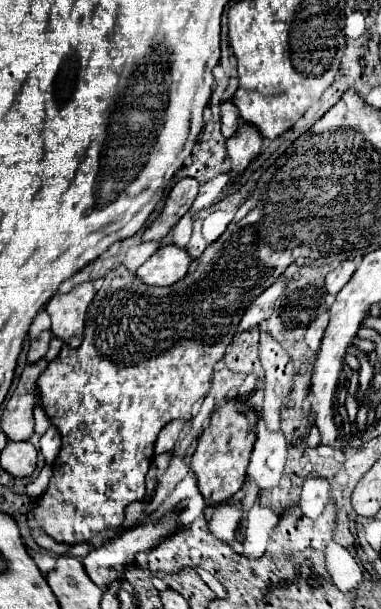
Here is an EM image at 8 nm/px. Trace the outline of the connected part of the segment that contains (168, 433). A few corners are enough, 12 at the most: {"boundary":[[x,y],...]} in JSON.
{"boundary":[[176,419],[160,431],[156,455],[174,449],[184,421]]}

